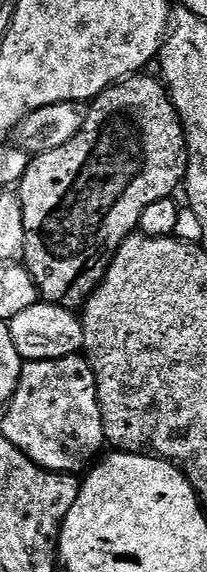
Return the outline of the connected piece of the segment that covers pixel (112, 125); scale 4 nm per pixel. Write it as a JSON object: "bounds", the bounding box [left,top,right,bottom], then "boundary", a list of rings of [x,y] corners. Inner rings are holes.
{"bounds":[16,73,190,309],"boundary":[[[135,73],[117,83],[112,87],[98,94],[97,99],[89,104],[84,121],[84,129],[72,137],[60,149],[45,151],[31,158],[27,171],[24,173],[21,182],[17,184],[16,192],[23,205],[24,229],[26,230],[26,255],[24,266],[34,278],[34,284],[38,287],[39,296],[47,303],[55,303],[58,307],[78,309],[90,298],[91,293],[104,281],[104,277],[110,268],[110,262],[116,257],[120,245],[128,236],[139,230],[141,217],[144,216],[144,209],[153,205],[162,198],[171,198],[174,190],[183,186],[186,178],[186,165],[190,162],[190,153],[186,150],[186,130],[182,127],[182,118],[174,108],[170,100],[168,88],[161,78],[146,75],[150,73]]]}

